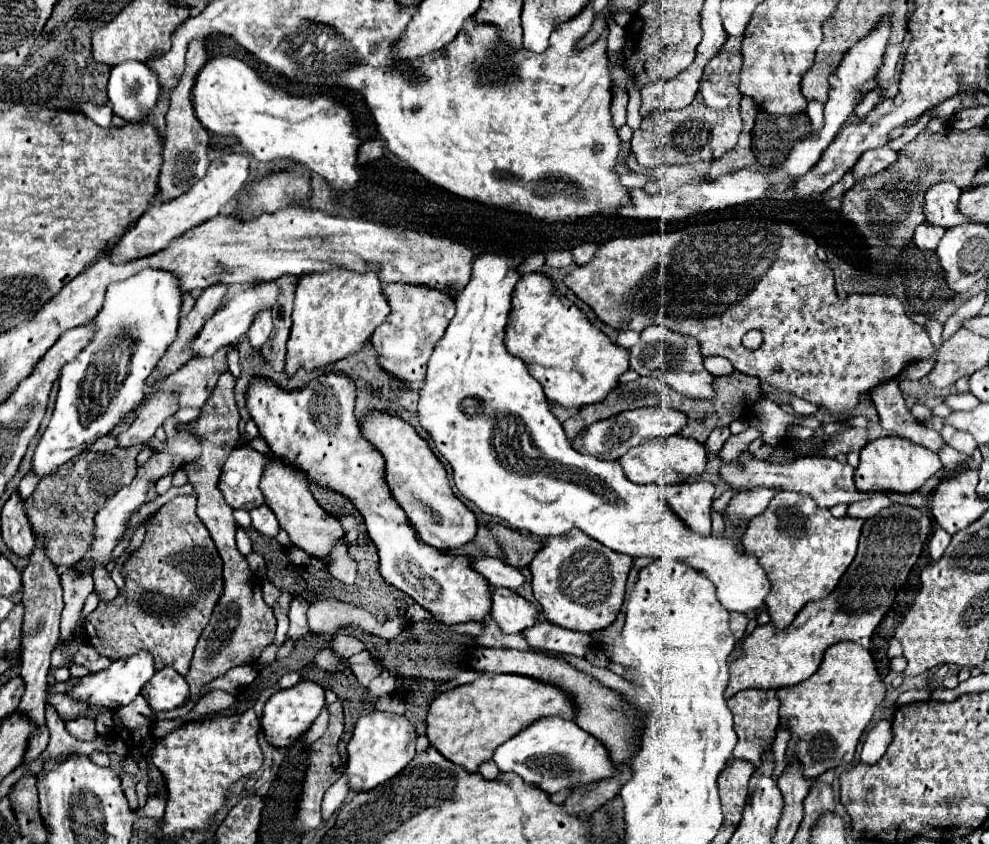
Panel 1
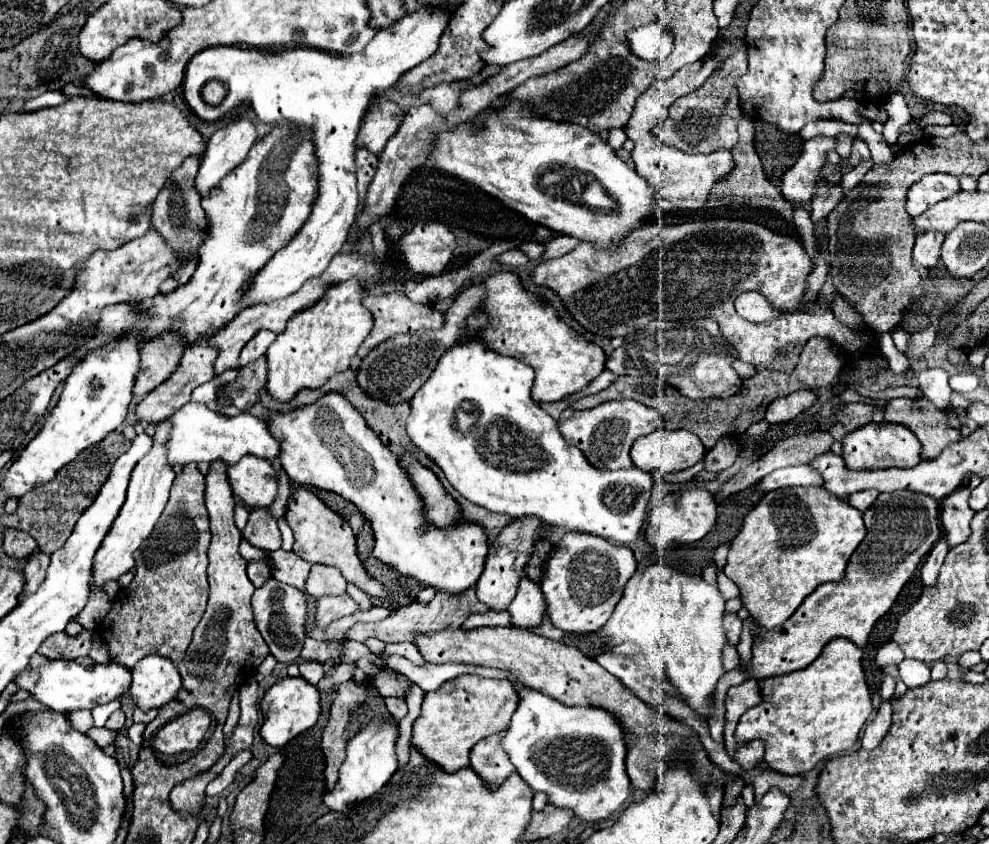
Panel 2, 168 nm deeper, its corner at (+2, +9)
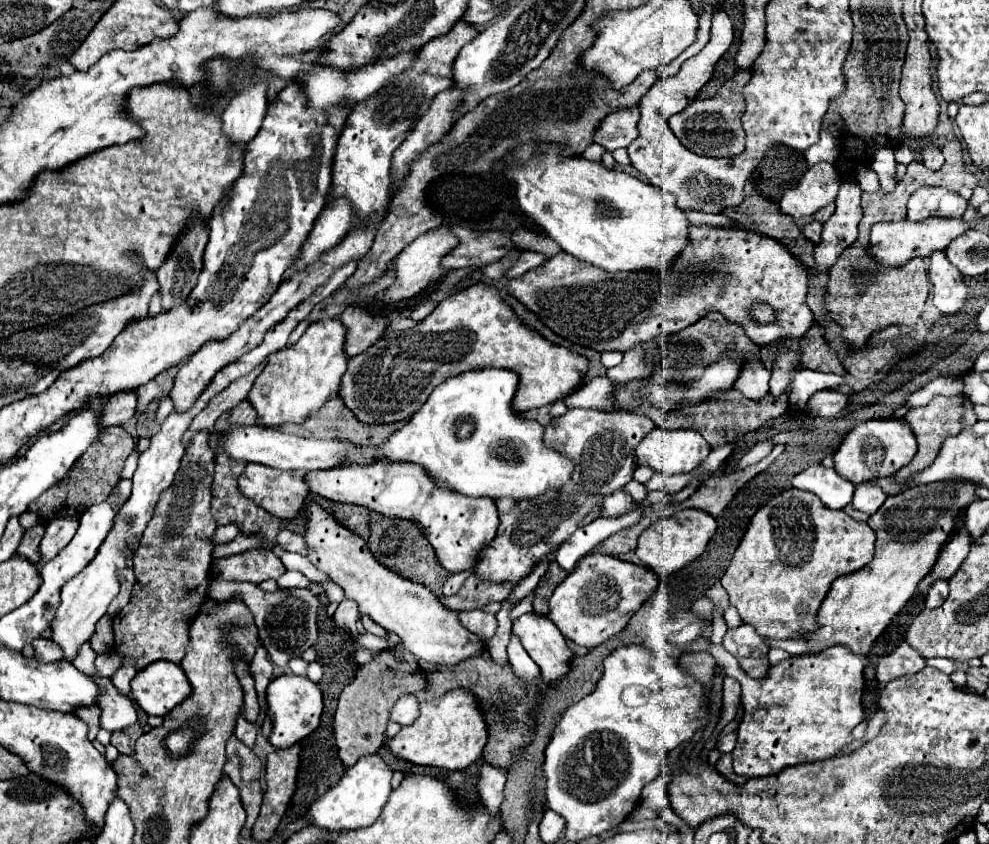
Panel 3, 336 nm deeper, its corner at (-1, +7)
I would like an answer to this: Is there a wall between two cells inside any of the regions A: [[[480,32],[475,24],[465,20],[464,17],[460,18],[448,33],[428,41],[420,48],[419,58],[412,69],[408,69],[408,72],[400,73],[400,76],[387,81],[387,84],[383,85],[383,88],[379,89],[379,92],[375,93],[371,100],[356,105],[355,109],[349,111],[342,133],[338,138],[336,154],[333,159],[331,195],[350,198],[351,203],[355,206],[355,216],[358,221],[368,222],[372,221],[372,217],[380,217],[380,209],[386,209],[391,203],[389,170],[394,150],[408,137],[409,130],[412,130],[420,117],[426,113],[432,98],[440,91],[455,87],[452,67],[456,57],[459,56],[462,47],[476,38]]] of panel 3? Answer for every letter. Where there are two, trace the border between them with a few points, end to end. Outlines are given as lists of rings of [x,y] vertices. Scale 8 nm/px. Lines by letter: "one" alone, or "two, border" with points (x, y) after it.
A: one

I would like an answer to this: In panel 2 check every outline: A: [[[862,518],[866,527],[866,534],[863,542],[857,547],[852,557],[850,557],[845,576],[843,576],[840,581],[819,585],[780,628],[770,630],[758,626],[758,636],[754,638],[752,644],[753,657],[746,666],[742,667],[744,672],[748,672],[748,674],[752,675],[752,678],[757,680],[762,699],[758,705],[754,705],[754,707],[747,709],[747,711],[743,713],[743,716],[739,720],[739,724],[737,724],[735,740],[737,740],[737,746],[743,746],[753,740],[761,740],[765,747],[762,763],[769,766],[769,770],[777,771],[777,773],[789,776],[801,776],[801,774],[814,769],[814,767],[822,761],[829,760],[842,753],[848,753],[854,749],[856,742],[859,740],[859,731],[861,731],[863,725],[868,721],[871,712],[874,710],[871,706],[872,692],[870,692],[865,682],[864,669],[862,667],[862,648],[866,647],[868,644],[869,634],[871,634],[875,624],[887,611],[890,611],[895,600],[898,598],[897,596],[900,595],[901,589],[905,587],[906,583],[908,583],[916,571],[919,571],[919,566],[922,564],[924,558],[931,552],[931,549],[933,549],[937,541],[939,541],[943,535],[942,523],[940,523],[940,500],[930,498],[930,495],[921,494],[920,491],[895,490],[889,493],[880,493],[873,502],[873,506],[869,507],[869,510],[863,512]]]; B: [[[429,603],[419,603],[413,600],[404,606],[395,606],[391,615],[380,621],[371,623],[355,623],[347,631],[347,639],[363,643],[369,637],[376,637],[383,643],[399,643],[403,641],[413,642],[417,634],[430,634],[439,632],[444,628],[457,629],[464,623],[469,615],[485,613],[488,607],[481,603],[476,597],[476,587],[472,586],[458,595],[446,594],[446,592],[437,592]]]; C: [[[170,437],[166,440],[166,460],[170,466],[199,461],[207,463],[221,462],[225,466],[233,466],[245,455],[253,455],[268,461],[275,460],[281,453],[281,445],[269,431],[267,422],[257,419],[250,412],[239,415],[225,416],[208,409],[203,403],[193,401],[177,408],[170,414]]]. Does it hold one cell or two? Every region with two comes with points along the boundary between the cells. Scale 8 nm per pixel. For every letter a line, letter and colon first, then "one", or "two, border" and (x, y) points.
A: two, border (861, 648), (848, 638), (837, 636), (820, 651), (814, 660), (803, 668), (757, 680)
B: one
C: one

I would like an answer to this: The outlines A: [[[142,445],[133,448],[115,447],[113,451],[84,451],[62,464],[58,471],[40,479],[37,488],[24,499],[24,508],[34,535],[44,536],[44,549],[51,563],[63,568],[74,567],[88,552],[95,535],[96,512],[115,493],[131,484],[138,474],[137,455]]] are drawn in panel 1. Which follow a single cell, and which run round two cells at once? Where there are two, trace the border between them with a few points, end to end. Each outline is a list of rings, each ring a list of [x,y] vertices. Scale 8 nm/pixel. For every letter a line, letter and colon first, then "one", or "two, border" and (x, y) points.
A: one

